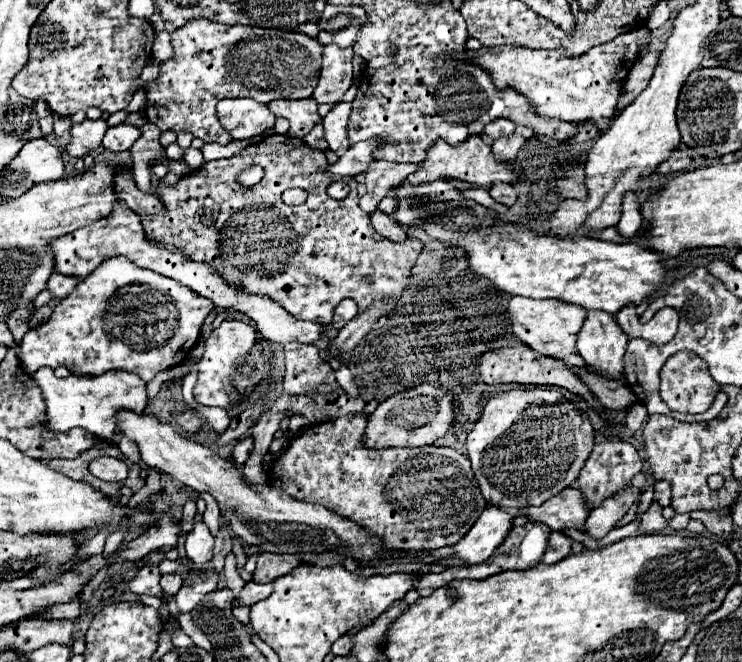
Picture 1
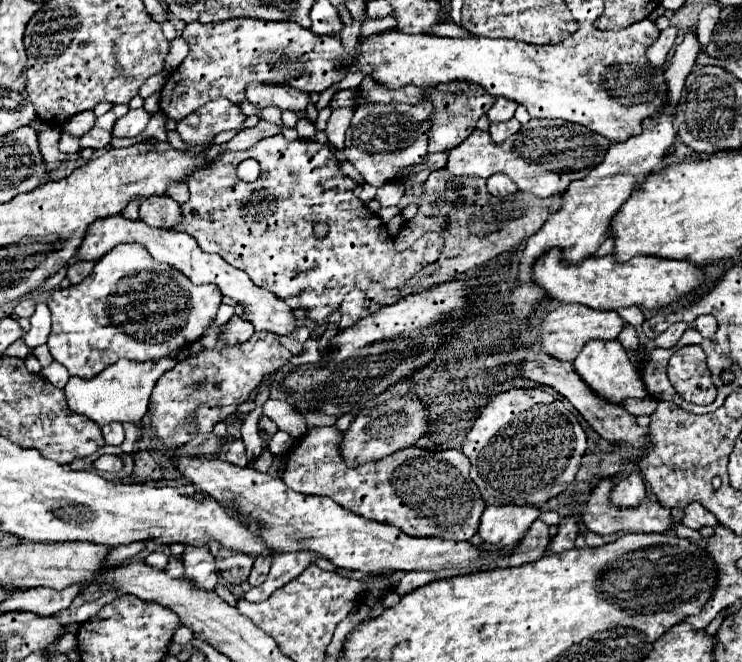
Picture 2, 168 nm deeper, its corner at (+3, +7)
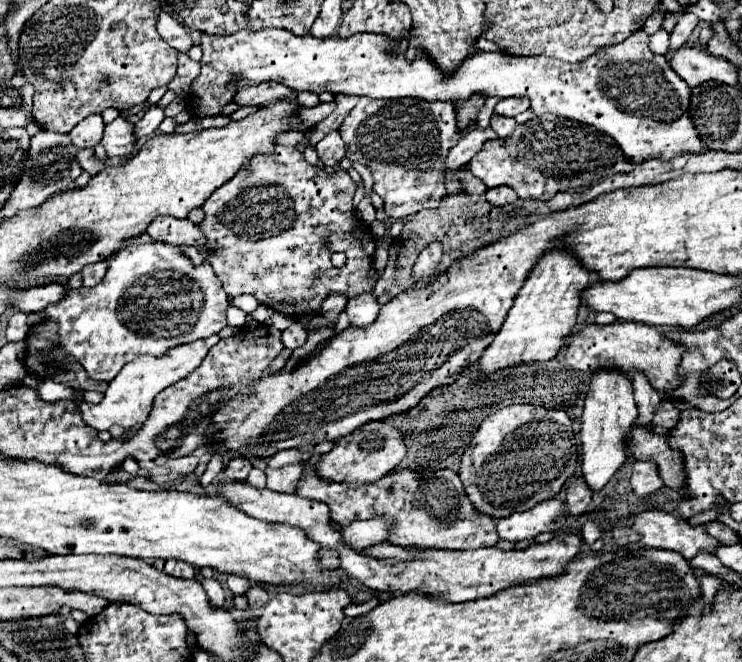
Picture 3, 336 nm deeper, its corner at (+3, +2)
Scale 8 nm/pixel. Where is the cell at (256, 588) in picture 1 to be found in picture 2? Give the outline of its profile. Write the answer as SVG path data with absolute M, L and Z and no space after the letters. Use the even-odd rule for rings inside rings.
M296 551L296 553L276 553L272 557L272 569L268 573L268 579L260 587L252 587L248 593L244 593L244 599L258 603L270 597L276 589L298 577L312 561L316 553L312 551Z

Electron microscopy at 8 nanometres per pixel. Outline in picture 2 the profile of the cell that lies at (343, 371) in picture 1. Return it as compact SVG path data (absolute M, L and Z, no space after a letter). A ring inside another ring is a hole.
M354 289L352 293L348 293L344 297L344 301L340 305L340 315L342 315L340 325L338 325L340 331L352 327L358 319L362 319L366 315L366 311L364 311L364 293L360 289Z

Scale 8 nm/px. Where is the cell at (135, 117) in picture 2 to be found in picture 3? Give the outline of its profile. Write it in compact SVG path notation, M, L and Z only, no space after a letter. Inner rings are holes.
M150 106L146 114L142 116L142 120L136 124L136 136L144 138L144 136L154 134L162 120L164 120L164 110L160 106Z

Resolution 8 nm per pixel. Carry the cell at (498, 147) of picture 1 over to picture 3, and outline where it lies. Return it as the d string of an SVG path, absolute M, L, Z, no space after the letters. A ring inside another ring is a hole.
M492 114L490 128L496 130L500 134L500 138L508 138L512 134L514 126L516 126L516 120L514 118L506 118L506 116L500 116L500 114Z

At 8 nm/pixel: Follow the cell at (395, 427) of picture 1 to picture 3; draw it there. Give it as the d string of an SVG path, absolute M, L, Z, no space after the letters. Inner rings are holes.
M368 422L358 428L354 434L340 438L334 448L324 454L314 466L318 476L324 476L328 482L346 482L346 484L372 484L384 474L392 472L406 454L404 436L392 428L388 422Z

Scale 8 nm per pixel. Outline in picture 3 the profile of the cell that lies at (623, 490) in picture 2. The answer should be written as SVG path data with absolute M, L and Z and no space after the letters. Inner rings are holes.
M642 460L634 462L630 484L632 484L634 494L640 500L648 498L650 494L654 494L656 490L660 490L664 486L664 482L660 482L660 474L656 474L656 464L654 462L642 462Z

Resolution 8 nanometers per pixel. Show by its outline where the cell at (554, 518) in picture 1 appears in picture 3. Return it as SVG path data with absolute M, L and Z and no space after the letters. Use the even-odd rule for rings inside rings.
M644 510L640 514L634 516L634 530L642 536L640 542L628 546L628 550L638 550L638 548L662 548L662 550L672 550L672 552L680 552L684 556L684 560L692 560L696 554L700 552L710 552L714 554L718 546L722 546L716 538L712 538L706 532L706 526L692 526L688 524L684 518L672 514L672 512L664 512L664 510Z

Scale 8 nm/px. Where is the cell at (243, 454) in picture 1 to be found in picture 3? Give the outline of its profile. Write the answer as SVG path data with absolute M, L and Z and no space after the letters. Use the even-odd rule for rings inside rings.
M234 458L234 460L230 460L226 464L224 474L226 474L228 480L242 480L244 482L248 472L250 472L250 468L252 468L252 464L246 458Z

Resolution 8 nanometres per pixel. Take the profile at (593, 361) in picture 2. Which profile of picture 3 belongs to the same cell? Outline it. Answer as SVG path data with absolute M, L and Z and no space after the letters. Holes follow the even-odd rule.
M598 370L590 380L590 392L586 394L586 404L580 420L582 472L594 492L600 492L614 476L614 472L626 462L626 440L636 416L638 410L632 396L632 382L616 370Z

